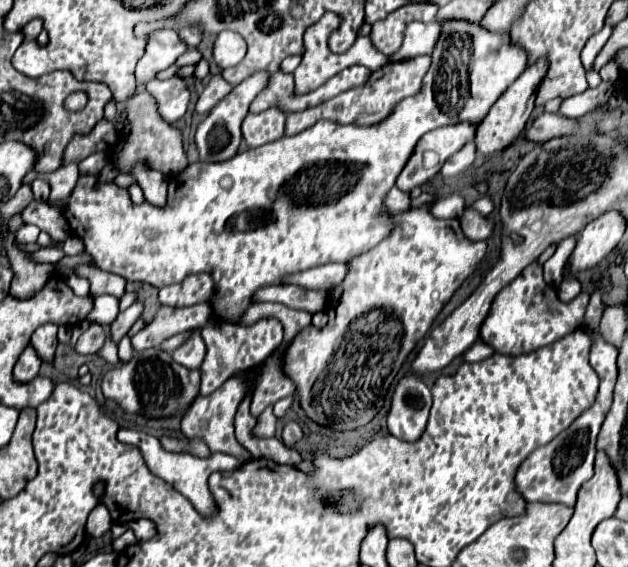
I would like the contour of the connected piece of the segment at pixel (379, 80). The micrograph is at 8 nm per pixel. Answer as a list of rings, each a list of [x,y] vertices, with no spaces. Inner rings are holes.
[[[416,56],[400,62],[388,62],[384,68],[374,72],[362,88],[352,88],[320,106],[288,114],[286,134],[290,136],[296,132],[302,132],[304,128],[310,128],[312,124],[316,124],[318,120],[330,120],[336,124],[354,124],[354,126],[376,126],[382,120],[386,120],[386,116],[392,114],[394,106],[402,102],[402,98],[414,96],[422,90],[422,78],[426,76],[428,68],[430,68],[430,56]]]

